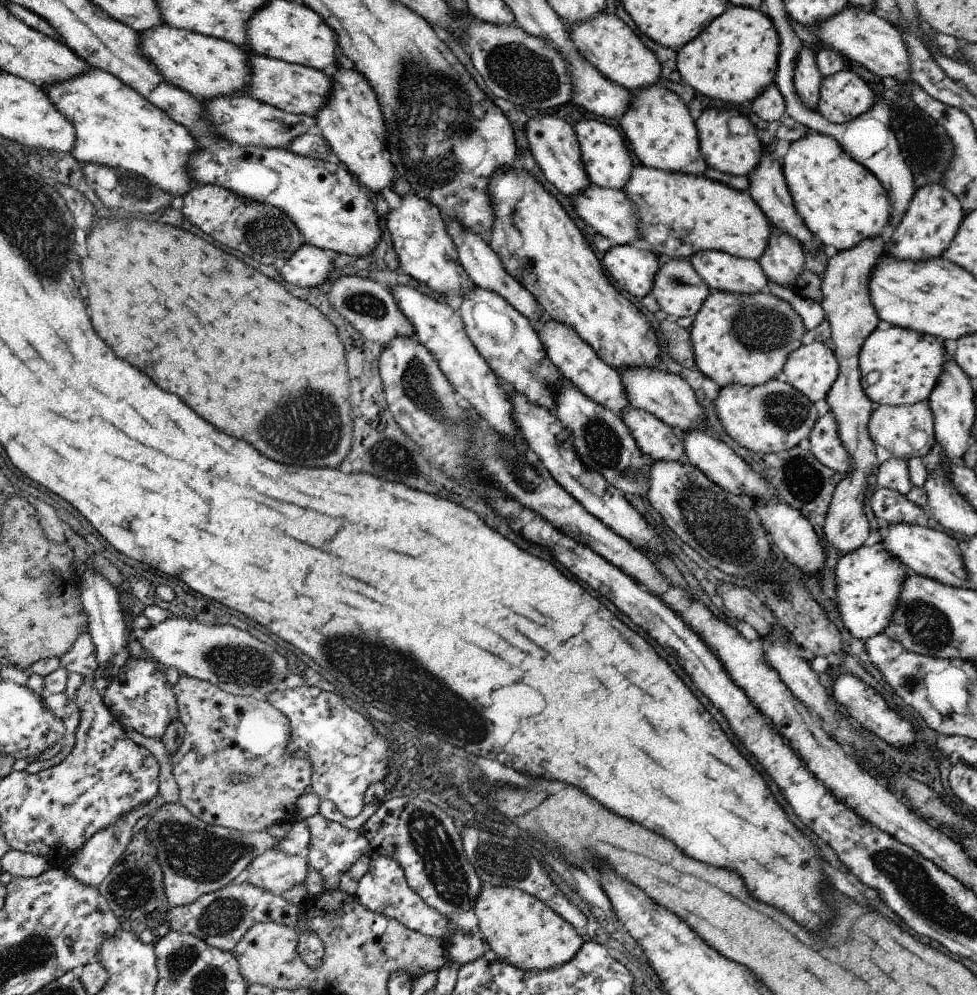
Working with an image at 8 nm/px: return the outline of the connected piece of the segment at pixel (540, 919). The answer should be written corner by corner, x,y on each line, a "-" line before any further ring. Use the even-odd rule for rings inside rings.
484,884
473,909
478,918
479,935
489,952
500,962
527,971
552,969
566,964
584,942
581,932
567,920
539,898
519,888

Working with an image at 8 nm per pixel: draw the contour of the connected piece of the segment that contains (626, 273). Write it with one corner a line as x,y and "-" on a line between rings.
630,243
613,245
605,252
600,261
616,288
619,291
628,292
636,298
644,298
651,292
655,274
660,268
656,254
652,251
635,248

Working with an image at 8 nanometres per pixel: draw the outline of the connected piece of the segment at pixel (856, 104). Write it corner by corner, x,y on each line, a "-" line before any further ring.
847,67
823,77
817,112
836,126
853,121
874,105
874,91

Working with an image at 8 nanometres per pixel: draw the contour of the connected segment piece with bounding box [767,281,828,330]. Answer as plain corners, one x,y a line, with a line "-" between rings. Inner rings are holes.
768,281
767,285
772,294
775,294
777,297
784,299
792,305
792,308
794,308
800,315
800,318
802,318
807,330
816,328
828,317
820,303
798,296
794,291
781,288
780,285
776,285
772,281

